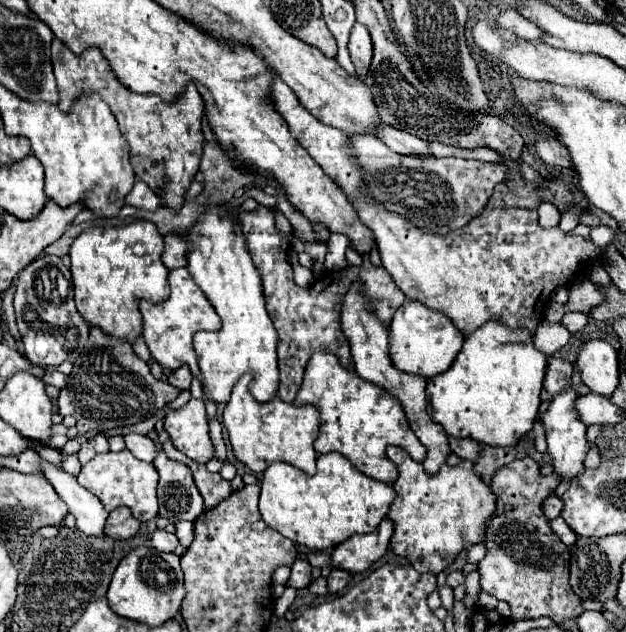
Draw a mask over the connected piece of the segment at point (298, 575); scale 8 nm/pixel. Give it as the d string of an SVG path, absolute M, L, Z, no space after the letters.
M297 559L291 567L291 577L287 581L287 585L295 587L295 589L301 589L301 587L307 587L309 585L309 579L311 579L311 565L307 559Z

